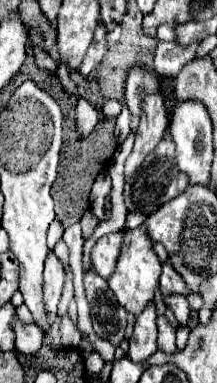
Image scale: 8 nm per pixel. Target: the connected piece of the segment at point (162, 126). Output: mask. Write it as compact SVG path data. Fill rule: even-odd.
M141 92L141 110L143 112L135 134L135 144L125 162L125 176L131 176L139 168L139 162L143 162L143 158L161 142L169 126L169 116L159 92Z

